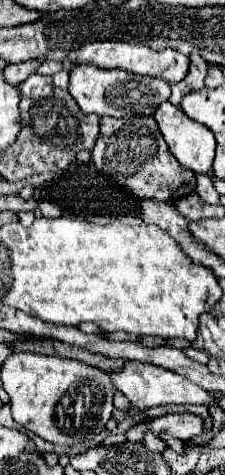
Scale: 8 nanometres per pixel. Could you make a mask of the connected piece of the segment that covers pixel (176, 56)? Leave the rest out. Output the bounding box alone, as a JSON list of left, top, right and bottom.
[69,41,189,83]

